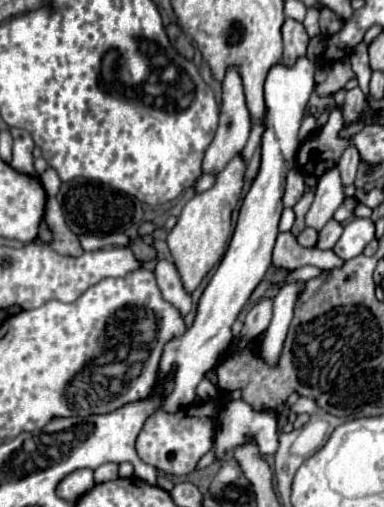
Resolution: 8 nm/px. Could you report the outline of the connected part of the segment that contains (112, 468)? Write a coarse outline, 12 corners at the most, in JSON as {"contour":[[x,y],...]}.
{"contour":[[104,463],[94,471],[96,483],[118,479],[118,463]]}

